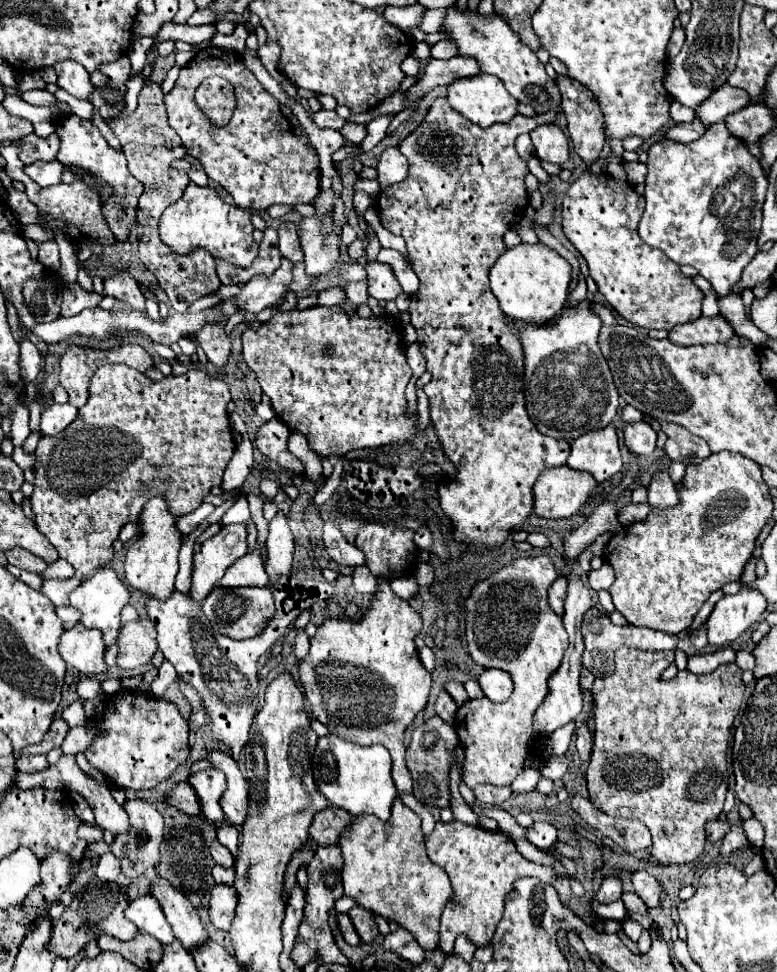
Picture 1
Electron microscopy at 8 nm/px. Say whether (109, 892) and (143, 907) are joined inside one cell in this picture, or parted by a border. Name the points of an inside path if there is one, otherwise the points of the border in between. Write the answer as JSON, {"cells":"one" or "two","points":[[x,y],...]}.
{"cells":"two","points":[[131,899],[130,905],[128,906],[128,908],[126,908],[124,914],[127,916],[128,920],[131,920],[138,927],[139,933]]}

